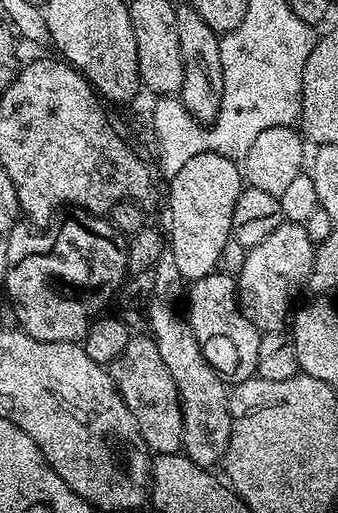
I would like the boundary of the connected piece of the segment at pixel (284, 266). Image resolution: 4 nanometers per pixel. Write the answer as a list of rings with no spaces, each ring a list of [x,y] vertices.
[[[283,220],[280,227],[276,227],[276,231],[272,231],[272,235],[268,235],[268,239],[262,240],[261,243],[256,243],[252,248],[246,250],[246,258],[244,259],[244,267],[236,274],[236,284],[238,286],[238,306],[242,309],[242,314],[248,319],[248,323],[252,323],[261,334],[264,333],[281,333],[287,328],[288,314],[291,312],[290,304],[294,301],[294,296],[297,295],[301,289],[307,288],[310,280],[310,272],[312,271],[312,259],[314,258],[315,242],[308,239],[308,231],[305,224],[296,221]]]

